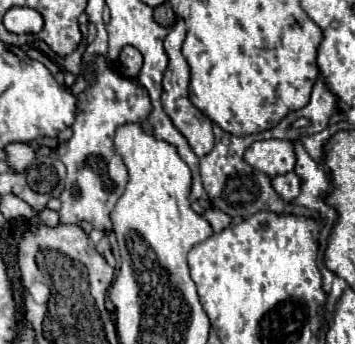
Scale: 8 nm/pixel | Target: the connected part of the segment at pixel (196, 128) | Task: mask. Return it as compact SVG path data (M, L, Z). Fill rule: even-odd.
M178 18L178 22L172 26L166 42L164 42L164 48L170 56L170 66L166 70L166 78L164 78L164 92L162 92L162 106L164 106L164 112L170 116L172 124L176 126L176 130L188 140L190 148L194 150L196 156L206 156L212 146L214 146L214 134L212 134L212 122L206 114L202 114L198 108L192 106L192 102L188 100L188 92L190 92L190 68L188 68L188 62L186 58L182 56L180 48L182 48L182 42L186 38L186 24Z

